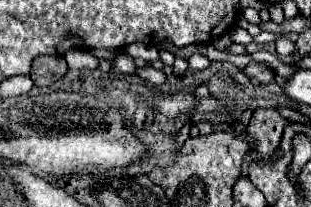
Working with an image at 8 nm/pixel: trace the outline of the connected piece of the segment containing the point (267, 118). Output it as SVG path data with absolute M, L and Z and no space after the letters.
M255 110L253 118L247 126L247 140L251 144L251 152L261 156L269 156L281 142L281 134L287 120L281 118L277 110Z

